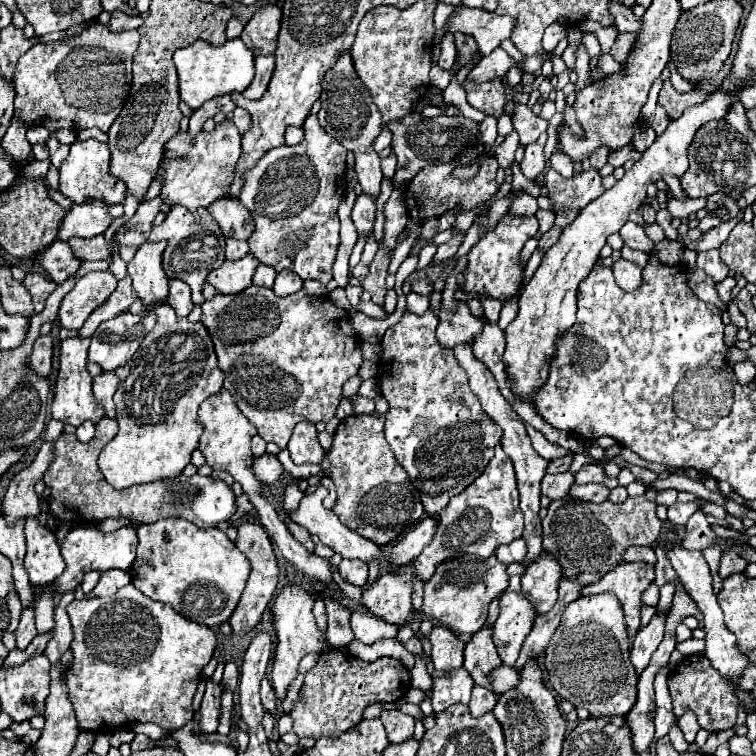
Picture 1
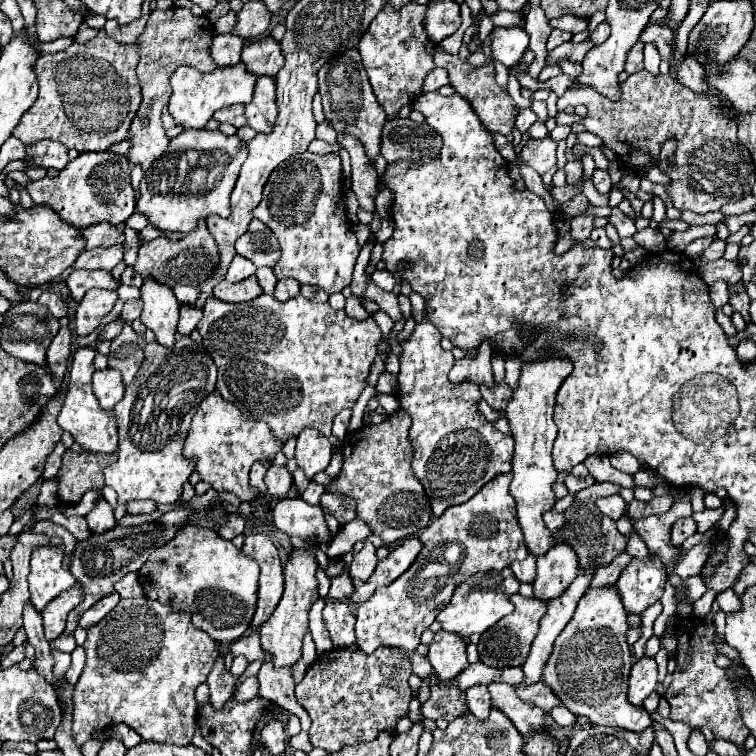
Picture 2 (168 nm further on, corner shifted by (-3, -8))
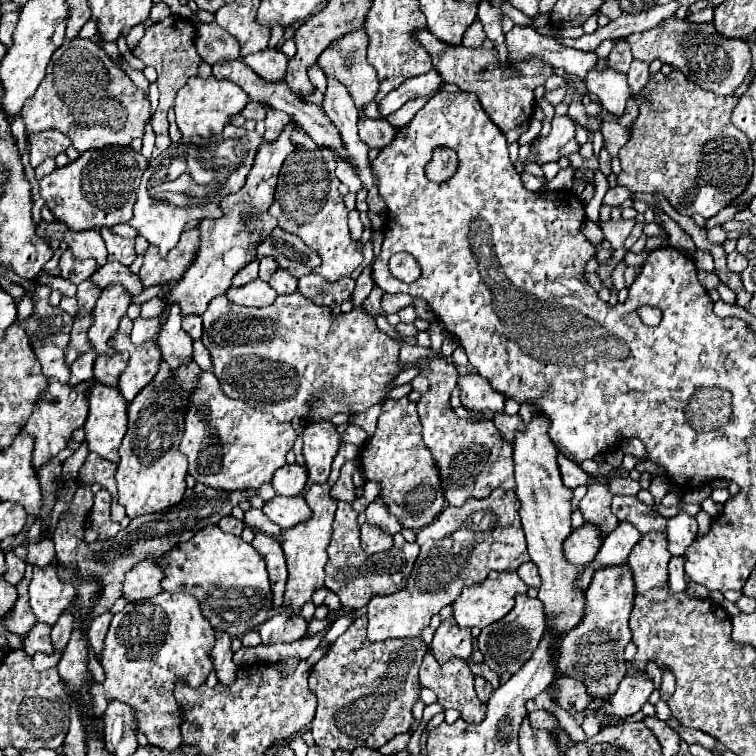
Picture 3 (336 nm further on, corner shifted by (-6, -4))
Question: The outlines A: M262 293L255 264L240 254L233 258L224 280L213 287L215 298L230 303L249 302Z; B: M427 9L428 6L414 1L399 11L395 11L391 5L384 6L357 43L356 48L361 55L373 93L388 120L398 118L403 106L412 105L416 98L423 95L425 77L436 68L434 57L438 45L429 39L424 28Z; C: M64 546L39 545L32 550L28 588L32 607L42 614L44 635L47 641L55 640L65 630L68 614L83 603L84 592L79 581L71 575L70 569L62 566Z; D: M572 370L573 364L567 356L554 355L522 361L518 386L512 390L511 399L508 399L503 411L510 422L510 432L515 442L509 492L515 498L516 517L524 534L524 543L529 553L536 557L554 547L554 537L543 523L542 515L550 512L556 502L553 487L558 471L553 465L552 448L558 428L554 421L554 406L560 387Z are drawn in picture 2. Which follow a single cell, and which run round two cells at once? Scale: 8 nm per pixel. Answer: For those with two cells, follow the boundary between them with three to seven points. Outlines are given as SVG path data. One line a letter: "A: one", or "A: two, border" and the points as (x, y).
A: two, border (255, 275), (249, 275), (237, 282), (224, 280)
B: one
C: two, border (76, 581), (66, 590), (60, 591), (40, 613)
D: one

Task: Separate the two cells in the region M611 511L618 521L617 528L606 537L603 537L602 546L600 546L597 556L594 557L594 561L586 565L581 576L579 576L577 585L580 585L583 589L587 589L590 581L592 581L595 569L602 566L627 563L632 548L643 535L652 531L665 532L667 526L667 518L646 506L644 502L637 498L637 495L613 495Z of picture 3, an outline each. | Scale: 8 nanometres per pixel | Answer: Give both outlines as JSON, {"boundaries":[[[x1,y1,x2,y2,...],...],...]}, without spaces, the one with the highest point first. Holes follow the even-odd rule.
{"boundaries":[[[613,495,611,511,617,521,633,524,641,534,665,532,667,518,650,509,637,495]],[[619,521,617,528,603,537,602,546,600,546,597,556,594,557,594,561,586,565,577,580,577,585,587,589,590,581,592,581,595,569,602,566,627,563,628,555,642,536,643,534,633,524]]]}

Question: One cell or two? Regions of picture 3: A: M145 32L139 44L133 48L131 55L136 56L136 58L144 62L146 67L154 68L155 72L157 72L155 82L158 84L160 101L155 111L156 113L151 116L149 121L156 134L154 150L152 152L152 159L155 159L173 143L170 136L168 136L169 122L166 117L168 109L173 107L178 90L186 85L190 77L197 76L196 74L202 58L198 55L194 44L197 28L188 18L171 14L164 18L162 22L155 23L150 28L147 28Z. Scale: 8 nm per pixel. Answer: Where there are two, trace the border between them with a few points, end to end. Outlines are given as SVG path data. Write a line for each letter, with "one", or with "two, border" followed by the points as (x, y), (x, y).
A: one

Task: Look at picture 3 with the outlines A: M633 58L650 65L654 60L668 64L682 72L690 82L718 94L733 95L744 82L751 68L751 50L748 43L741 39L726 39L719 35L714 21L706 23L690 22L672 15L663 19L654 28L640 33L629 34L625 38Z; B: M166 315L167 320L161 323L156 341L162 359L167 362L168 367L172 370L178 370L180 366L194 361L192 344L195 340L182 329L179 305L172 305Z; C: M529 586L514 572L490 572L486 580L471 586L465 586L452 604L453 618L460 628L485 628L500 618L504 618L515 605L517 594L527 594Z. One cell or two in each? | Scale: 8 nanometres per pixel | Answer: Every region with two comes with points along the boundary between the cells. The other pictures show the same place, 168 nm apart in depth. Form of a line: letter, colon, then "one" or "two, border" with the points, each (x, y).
A: one
B: one
C: one

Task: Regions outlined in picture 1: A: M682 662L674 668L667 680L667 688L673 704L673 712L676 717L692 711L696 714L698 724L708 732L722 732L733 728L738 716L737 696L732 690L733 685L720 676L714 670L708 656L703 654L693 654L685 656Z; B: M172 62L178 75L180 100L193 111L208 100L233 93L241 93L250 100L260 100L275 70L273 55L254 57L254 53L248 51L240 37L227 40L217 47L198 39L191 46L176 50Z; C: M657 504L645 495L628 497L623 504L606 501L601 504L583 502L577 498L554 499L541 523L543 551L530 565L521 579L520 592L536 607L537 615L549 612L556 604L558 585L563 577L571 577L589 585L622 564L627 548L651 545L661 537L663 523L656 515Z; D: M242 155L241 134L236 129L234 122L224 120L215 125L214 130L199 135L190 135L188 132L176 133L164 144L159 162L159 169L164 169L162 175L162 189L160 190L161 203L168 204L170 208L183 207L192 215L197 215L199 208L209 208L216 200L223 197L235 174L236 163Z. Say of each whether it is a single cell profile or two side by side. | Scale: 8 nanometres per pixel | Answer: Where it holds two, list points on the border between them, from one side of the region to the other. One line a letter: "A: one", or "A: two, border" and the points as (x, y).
A: one
B: two, border (255, 57), (253, 77), (241, 93)
C: two, border (543, 551), (547, 551), (559, 562), (563, 576)
D: one

